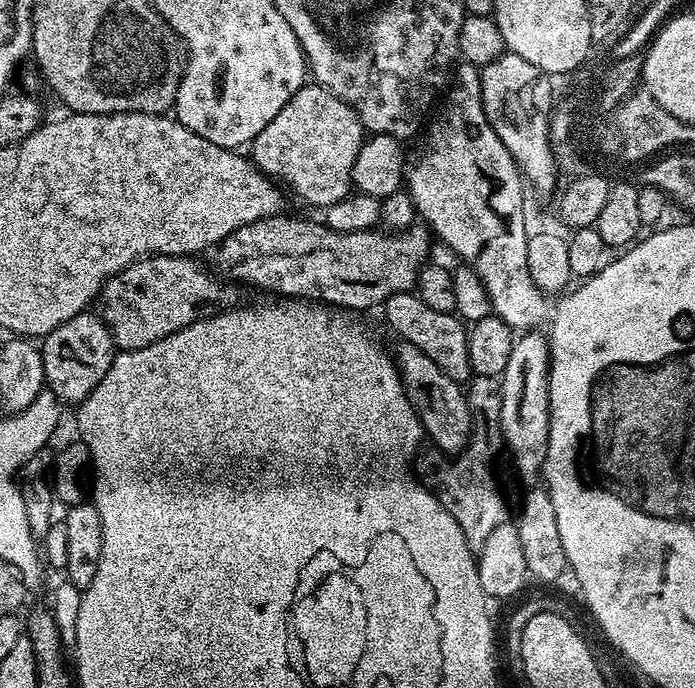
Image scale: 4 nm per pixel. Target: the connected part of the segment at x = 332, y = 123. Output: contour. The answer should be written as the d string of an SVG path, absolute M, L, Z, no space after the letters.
M308 82L270 118L266 130L253 138L250 159L289 193L292 191L298 199L326 210L353 191L354 158L358 158L365 139L366 129L356 111L319 84Z

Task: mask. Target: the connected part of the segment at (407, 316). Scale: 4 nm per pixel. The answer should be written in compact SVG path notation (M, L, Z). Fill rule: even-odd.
M415 291L394 294L384 301L382 311L385 322L397 332L401 341L412 343L418 350L422 350L450 378L464 382L473 375L468 349L468 328L459 316L426 306L426 302L422 302Z

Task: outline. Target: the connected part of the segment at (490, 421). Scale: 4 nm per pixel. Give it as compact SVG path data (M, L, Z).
M495 376L471 377L466 393L474 413L474 432L470 444L463 452L453 455L452 460L445 468L436 468L432 472L431 491L446 506L448 513L455 518L458 526L462 526L466 542L474 550L479 550L490 538L490 530L494 526L509 523L508 504L504 501L504 492L496 481L496 472L492 469L492 460L483 456L476 448L488 452L492 448L492 439L499 437L500 433L500 382Z

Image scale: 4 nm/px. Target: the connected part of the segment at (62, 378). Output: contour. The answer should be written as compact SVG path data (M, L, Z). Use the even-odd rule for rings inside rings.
M85 310L62 322L50 335L43 337L39 345L44 363L45 385L56 396L57 401L65 405L79 405L106 378L106 370L112 368L112 363L118 358L116 339L111 330L104 325L103 320L95 311Z

